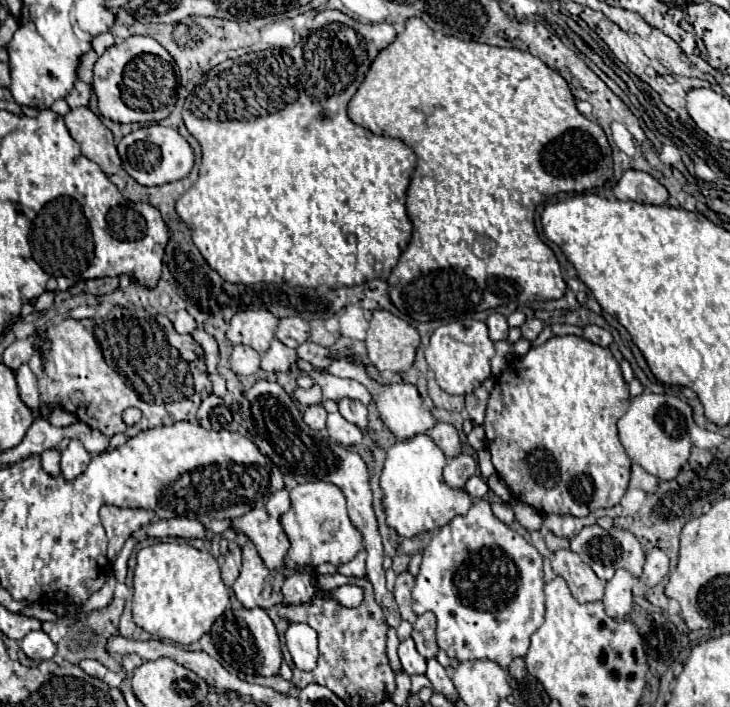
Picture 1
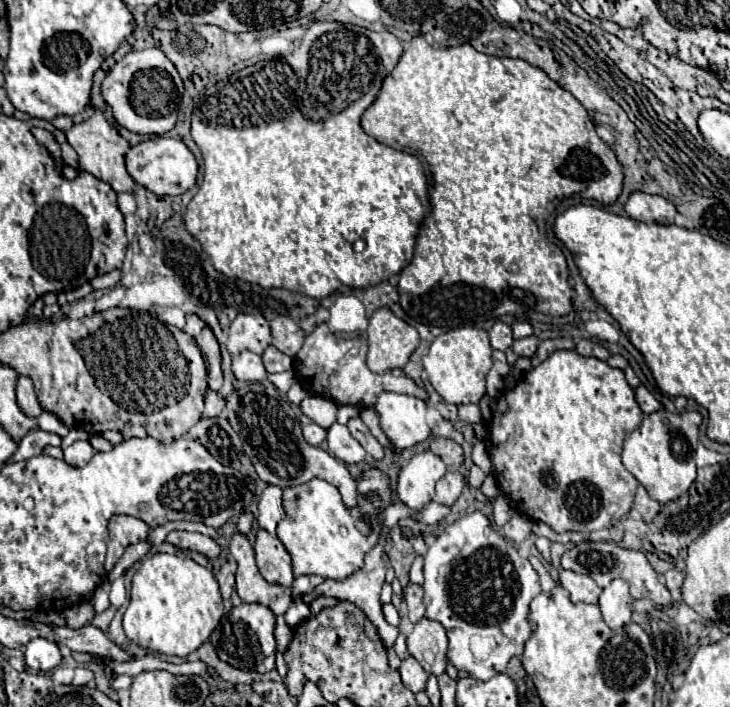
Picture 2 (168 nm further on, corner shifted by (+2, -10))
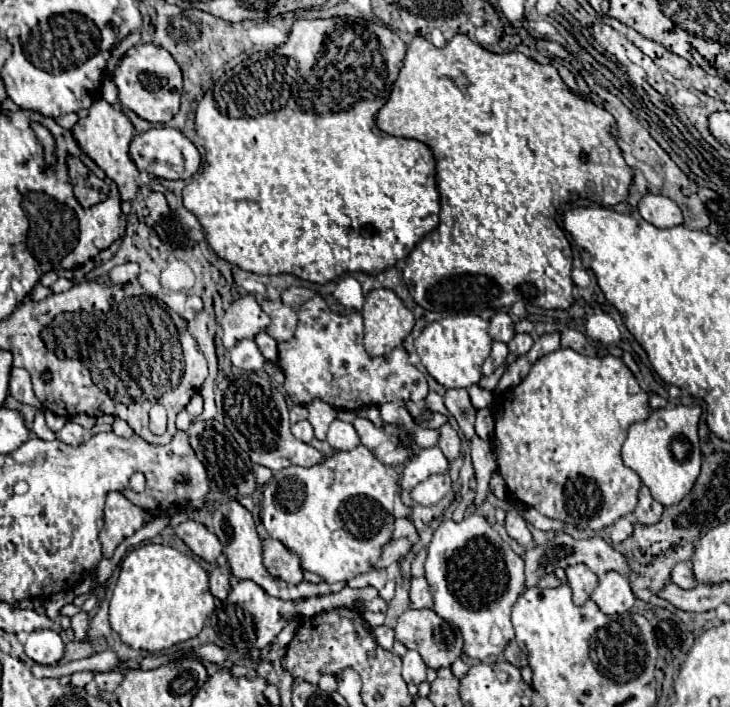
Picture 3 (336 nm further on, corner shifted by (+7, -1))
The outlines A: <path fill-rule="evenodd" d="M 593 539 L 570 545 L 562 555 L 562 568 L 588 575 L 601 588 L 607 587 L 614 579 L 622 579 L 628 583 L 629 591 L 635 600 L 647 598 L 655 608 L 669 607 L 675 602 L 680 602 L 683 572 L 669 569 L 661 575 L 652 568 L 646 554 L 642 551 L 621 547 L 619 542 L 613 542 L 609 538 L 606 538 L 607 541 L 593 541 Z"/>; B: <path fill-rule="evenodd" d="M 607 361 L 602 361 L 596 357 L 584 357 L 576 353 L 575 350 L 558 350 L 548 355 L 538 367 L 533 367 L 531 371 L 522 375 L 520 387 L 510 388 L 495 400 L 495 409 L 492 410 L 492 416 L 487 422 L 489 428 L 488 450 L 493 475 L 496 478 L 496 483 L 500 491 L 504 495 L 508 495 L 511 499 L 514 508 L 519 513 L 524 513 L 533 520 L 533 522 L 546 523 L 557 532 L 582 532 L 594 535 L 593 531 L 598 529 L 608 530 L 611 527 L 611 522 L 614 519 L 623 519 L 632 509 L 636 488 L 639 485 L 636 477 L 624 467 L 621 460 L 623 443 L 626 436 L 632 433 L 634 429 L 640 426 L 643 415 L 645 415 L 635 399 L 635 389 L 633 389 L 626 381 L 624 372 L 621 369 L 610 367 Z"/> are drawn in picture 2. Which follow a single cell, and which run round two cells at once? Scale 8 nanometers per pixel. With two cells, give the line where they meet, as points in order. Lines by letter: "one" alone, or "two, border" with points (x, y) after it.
A: two, border (662, 575), (663, 584), (675, 601)
B: one

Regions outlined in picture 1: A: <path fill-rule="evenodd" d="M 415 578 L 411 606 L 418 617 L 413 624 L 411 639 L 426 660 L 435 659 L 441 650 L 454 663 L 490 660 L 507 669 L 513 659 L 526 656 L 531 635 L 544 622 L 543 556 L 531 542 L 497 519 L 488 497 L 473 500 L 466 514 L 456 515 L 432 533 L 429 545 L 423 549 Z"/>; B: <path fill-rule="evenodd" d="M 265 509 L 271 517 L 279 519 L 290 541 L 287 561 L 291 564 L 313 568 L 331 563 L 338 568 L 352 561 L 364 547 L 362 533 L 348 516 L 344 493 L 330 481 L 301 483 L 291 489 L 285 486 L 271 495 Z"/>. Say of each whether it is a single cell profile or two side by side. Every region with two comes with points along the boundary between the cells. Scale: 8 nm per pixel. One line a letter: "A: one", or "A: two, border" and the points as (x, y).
A: two, border (418, 616), (430, 611), (435, 617), (435, 636), (439, 649)
B: two, border (290, 489), (288, 491), (289, 509), (278, 518)

